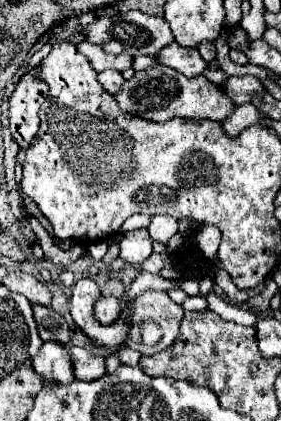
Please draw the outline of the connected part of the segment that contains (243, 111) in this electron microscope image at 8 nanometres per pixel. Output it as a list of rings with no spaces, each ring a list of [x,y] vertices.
[[[247,103],[247,105],[235,107],[233,113],[221,121],[221,127],[223,127],[223,133],[227,133],[227,137],[237,137],[243,129],[257,125],[261,117],[263,115],[251,103]]]

